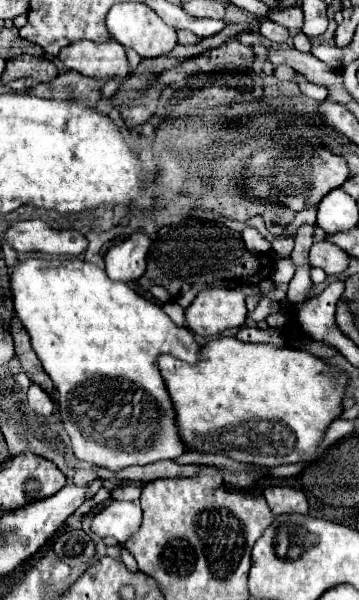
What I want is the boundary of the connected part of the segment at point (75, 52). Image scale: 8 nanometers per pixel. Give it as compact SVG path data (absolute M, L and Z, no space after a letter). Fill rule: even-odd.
M80 40L64 48L58 54L58 58L68 70L76 70L90 78L122 80L132 72L126 60L126 50L116 40L108 42Z

